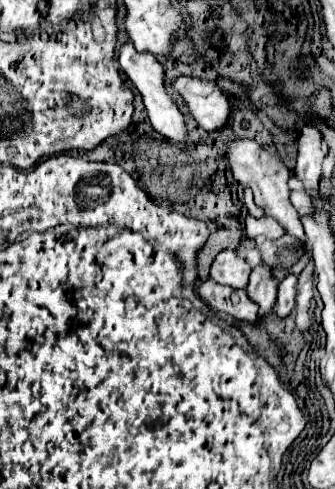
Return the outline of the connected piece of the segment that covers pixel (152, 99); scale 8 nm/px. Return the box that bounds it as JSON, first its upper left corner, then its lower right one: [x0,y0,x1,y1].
[118,43,188,143]

